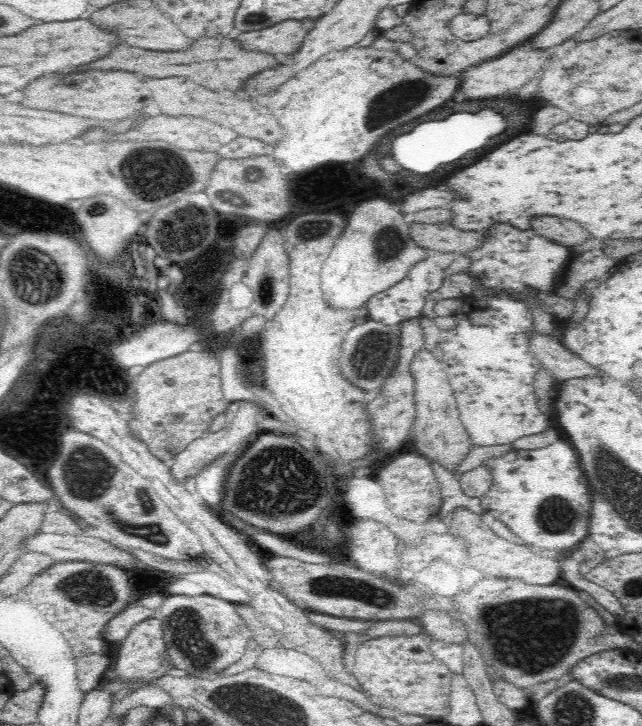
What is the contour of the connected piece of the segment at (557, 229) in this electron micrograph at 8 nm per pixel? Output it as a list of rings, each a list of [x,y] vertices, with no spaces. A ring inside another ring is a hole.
[[[534,216],[530,226],[538,236],[544,236],[548,240],[554,240],[554,242],[568,247],[578,245],[576,242],[584,242],[588,238],[592,238],[576,222],[564,220],[564,218],[554,218],[554,216],[538,216],[538,218]]]

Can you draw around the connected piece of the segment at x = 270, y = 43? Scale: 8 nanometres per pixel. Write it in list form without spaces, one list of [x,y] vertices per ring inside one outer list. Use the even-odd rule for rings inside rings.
[[[284,20],[258,32],[240,34],[240,44],[248,50],[262,50],[268,54],[294,54],[302,46],[308,30],[300,20]]]

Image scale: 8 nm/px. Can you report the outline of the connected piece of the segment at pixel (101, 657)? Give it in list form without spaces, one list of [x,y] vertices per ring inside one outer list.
[[[106,652],[90,654],[87,658],[76,658],[77,681],[79,689],[84,692],[101,687],[101,682],[106,670],[112,667],[110,657]]]

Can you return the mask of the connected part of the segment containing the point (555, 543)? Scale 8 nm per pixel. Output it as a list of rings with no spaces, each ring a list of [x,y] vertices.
[[[566,440],[540,450],[512,450],[483,463],[492,470],[492,485],[479,497],[485,513],[503,522],[520,540],[542,552],[566,552],[589,534],[590,494],[574,448]]]

